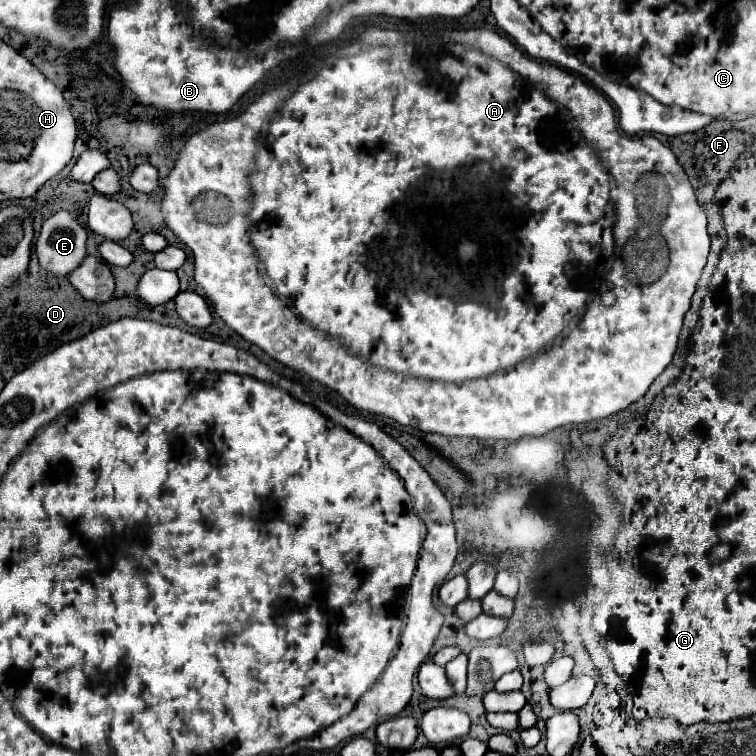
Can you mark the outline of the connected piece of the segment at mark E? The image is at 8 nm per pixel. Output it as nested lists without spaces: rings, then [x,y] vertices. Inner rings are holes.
[[[67,210],[55,212],[43,222],[35,244],[41,268],[55,276],[67,276],[85,258],[85,242],[87,230],[77,218]]]

